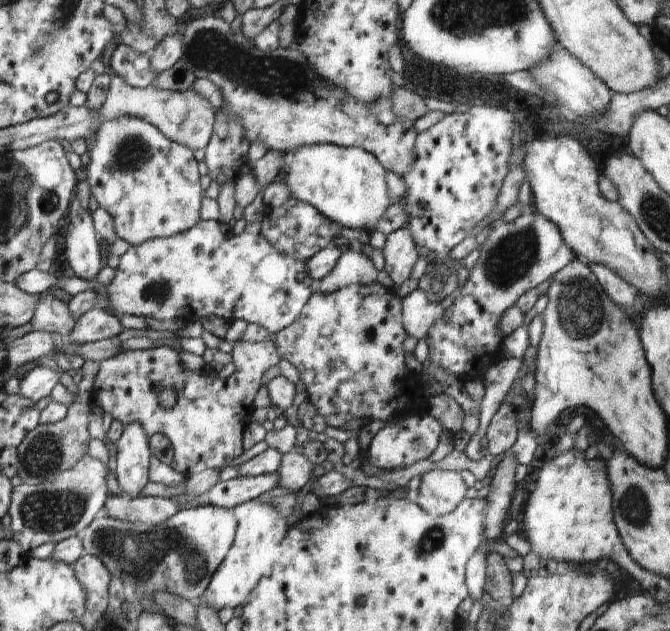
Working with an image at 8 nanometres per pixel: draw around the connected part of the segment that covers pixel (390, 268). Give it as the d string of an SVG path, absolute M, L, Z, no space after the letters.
M403 227L388 234L383 252L386 259L384 271L394 281L395 289L400 288L410 278L411 271L419 258L416 242L410 230Z

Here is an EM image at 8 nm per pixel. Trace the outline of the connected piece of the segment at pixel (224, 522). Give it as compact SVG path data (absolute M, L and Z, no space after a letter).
M198 505L176 511L167 521L151 526L150 531L138 532L137 524L120 522L102 509L77 537L83 544L83 552L99 558L110 568L111 576L124 576L136 582L138 598L153 596L156 591L168 591L188 599L196 607L214 571L232 546L236 525L233 509Z

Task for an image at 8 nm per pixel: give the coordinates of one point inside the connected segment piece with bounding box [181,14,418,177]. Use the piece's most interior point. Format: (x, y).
(280, 100)

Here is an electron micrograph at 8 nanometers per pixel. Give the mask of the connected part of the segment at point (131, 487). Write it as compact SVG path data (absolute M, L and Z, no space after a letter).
M137 423L126 425L116 446L116 480L123 494L136 498L149 481L148 439L143 426Z

